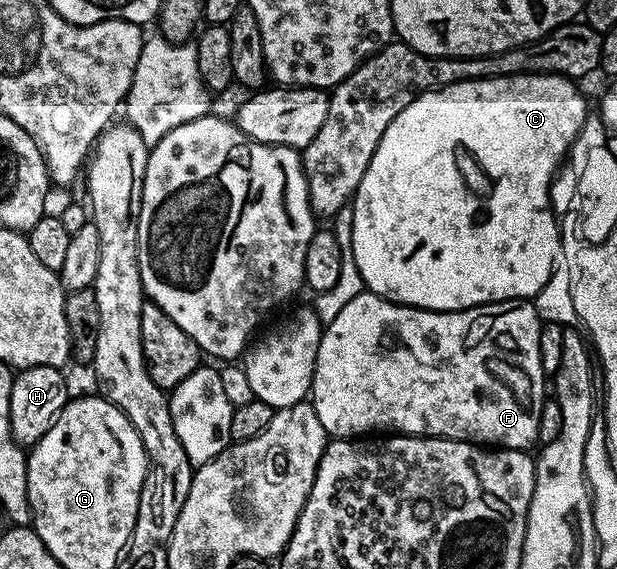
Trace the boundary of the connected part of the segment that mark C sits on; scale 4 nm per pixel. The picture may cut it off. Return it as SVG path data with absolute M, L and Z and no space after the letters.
M518 73L512 77L484 77L481 81L456 81L453 85L445 85L438 89L429 89L417 99L413 99L413 103L409 103L409 107L405 107L405 111L401 111L401 115L397 115L397 119L393 119L393 123L389 123L389 127L385 127L385 135L381 135L381 139L377 143L377 151L373 151L373 159L369 163L369 167L365 171L361 183L357 187L353 200L350 202L351 210L353 211L353 235L349 240L351 250L353 251L353 259L357 263L357 271L361 271L361 279L364 286L370 292L376 293L378 297L385 297L389 301L401 305L410 305L417 309L434 309L436 311L472 309L475 305L491 305L494 301L534 299L541 289L545 287L546 281L550 279L553 271L555 241L561 237L559 225L555 219L555 213L551 209L550 187L589 114L587 101L583 98L582 91L575 85L578 84L572 78L553 75L552 73Z

